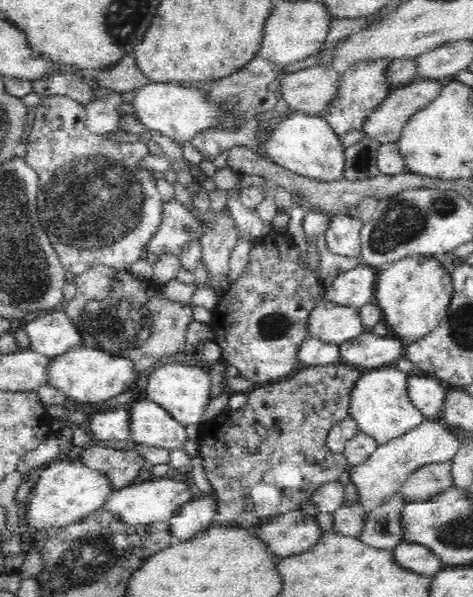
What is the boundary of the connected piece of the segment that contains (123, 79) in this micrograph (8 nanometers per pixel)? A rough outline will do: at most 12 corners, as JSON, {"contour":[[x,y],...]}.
{"contour":[[135,54],[98,78],[102,90],[135,92],[151,84]]}

